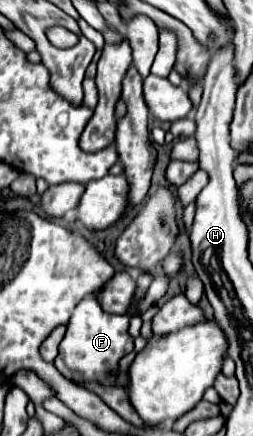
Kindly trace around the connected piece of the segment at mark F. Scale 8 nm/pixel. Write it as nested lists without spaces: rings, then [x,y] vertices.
[[[88,295],[86,299],[82,299],[68,321],[68,329],[60,343],[60,353],[58,353],[64,365],[72,371],[70,381],[76,385],[86,381],[96,381],[100,385],[114,385],[128,389],[128,373],[118,373],[120,359],[134,349],[134,339],[130,337],[128,327],[130,327],[130,317],[104,313],[96,295]]]

